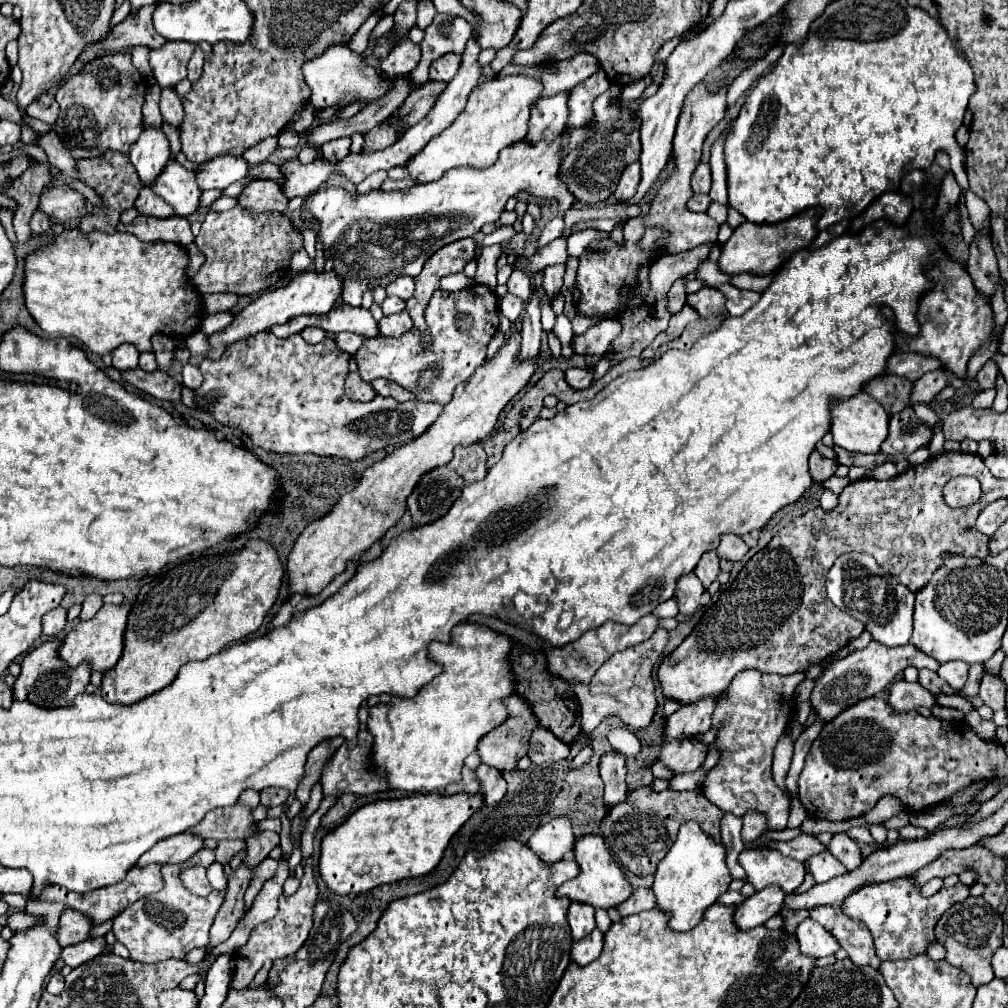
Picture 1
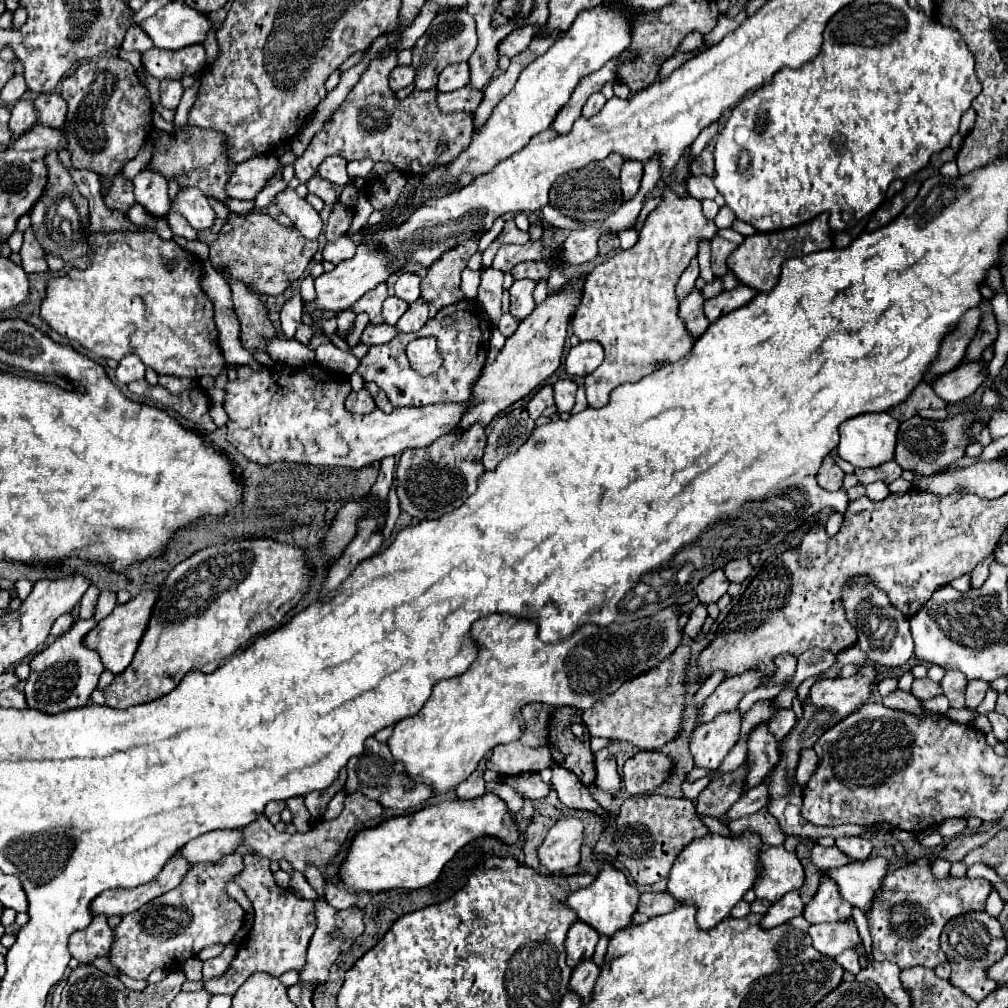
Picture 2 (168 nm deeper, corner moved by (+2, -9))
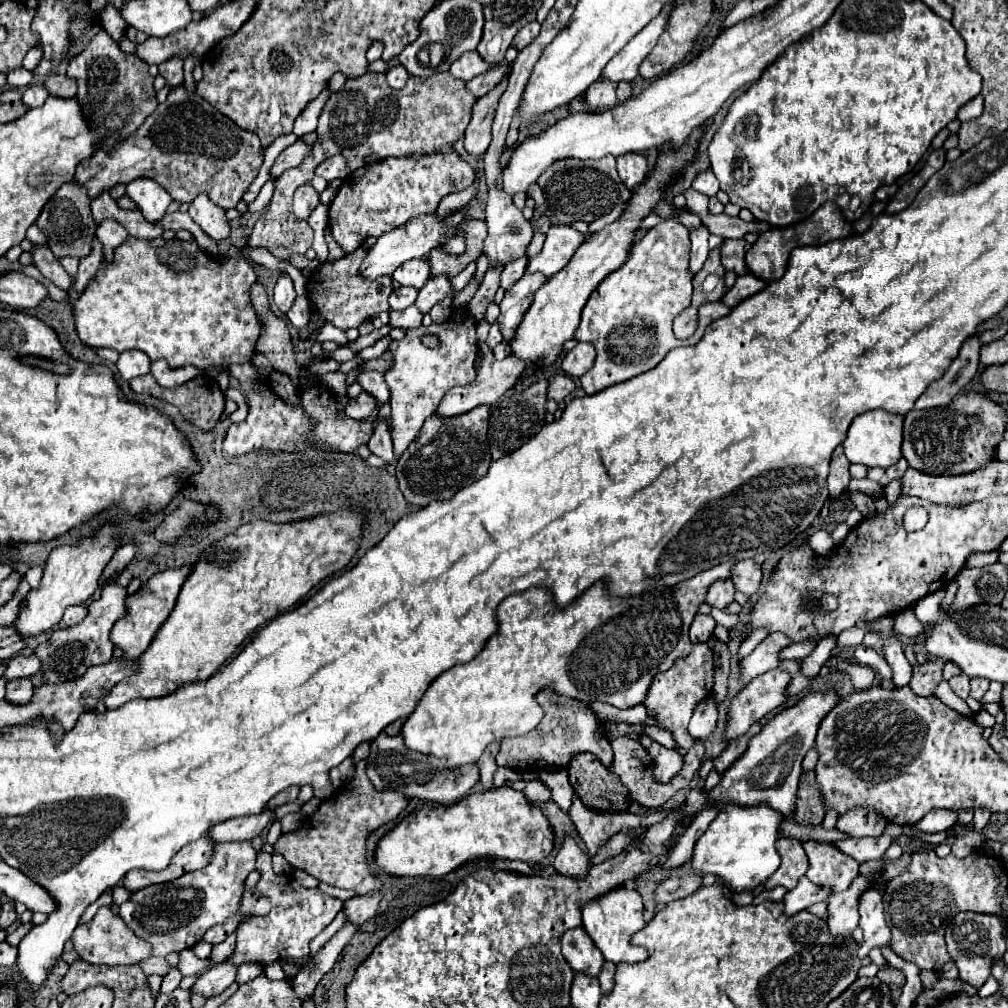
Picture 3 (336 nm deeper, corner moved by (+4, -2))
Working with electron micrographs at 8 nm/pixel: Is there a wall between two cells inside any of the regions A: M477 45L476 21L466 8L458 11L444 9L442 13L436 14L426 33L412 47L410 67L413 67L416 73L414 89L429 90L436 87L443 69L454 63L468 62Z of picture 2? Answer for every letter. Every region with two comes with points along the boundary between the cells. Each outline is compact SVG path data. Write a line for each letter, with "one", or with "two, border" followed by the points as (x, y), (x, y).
A: one

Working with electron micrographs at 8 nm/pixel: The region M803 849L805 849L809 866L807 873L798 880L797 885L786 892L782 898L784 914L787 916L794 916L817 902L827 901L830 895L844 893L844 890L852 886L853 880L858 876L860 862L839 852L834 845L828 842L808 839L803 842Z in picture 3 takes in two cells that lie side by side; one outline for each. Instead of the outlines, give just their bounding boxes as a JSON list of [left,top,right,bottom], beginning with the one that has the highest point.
[[803,840,859,895],[782,875,830,916]]

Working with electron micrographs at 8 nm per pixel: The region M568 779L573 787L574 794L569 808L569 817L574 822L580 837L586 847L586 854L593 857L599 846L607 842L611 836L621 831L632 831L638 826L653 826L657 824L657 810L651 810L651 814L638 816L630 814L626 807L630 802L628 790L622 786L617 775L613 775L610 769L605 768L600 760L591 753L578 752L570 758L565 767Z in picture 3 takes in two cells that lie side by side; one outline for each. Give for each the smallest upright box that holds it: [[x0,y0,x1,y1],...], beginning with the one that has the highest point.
[[564,752,628,812],[569,793,657,857]]

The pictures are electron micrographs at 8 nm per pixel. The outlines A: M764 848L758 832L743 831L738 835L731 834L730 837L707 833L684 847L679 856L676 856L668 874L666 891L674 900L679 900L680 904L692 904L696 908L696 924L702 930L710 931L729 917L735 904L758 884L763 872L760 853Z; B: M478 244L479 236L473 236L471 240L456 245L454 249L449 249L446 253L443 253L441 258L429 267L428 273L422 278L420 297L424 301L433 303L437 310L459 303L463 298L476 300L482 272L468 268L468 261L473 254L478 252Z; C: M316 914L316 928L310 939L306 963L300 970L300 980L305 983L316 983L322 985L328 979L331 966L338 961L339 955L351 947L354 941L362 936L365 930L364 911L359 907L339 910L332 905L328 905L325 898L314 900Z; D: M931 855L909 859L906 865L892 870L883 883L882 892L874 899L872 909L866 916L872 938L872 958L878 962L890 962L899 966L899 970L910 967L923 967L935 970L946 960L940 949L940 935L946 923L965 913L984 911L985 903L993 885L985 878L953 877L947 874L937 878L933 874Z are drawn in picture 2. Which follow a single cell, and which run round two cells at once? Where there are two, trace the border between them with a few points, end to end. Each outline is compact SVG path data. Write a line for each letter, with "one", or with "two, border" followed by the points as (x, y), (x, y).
A: one
B: two, border (467, 268), (461, 274), (460, 285), (465, 297)
C: one
D: one

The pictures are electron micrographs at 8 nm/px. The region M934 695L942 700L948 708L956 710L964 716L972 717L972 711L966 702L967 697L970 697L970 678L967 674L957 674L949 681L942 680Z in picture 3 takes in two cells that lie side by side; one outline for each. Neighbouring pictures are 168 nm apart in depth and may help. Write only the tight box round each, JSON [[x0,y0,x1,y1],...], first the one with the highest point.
[[948,674,970,701],[934,680,972,717]]

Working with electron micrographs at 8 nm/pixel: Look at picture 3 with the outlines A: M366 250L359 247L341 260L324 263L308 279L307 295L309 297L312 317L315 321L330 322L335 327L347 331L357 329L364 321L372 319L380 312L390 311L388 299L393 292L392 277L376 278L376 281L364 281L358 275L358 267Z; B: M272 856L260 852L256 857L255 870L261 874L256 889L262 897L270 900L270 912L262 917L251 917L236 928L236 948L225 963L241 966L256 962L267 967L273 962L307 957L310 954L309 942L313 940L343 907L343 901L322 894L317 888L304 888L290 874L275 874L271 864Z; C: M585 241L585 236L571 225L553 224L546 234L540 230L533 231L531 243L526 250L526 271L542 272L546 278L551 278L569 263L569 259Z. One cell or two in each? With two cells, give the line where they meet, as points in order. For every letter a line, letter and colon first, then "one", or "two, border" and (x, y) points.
A: one
B: one
C: two, border (546, 234), (540, 251), (528, 259)

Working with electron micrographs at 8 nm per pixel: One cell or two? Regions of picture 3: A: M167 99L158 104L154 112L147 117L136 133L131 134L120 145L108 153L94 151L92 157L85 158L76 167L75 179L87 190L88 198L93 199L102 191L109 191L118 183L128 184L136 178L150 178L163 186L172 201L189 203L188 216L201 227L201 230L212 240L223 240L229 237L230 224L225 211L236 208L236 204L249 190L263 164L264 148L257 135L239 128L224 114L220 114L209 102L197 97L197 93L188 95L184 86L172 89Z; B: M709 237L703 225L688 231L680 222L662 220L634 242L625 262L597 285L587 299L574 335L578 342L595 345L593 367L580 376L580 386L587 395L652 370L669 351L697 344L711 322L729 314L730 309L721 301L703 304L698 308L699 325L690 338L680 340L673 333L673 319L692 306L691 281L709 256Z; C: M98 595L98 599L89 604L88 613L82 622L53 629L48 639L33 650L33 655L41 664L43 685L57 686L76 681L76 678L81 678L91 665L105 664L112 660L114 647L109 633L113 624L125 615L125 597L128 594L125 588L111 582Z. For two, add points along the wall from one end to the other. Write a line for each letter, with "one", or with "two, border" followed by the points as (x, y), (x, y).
A: two, border (189, 203), (199, 193), (204, 192), (214, 203), (226, 210)
B: two, border (688, 231), (689, 257), (687, 265), (688, 271), (692, 275)
C: one

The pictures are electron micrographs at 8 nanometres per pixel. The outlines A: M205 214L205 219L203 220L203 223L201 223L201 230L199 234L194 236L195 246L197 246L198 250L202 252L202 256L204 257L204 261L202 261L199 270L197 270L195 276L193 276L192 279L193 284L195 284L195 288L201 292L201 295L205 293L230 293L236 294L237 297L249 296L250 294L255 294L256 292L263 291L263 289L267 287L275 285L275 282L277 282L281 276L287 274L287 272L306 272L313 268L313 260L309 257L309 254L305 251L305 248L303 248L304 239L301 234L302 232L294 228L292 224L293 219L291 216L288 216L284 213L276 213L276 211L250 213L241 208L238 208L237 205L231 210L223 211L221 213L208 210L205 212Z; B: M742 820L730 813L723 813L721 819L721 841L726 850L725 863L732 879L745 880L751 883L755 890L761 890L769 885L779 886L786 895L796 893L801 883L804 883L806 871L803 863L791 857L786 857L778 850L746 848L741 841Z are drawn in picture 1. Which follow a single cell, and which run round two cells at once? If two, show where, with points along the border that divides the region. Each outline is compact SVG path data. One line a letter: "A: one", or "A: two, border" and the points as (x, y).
A: two, border (302, 247), (298, 247), (289, 254), (288, 271)
B: two, border (746, 849), (737, 857), (738, 863), (746, 876)

